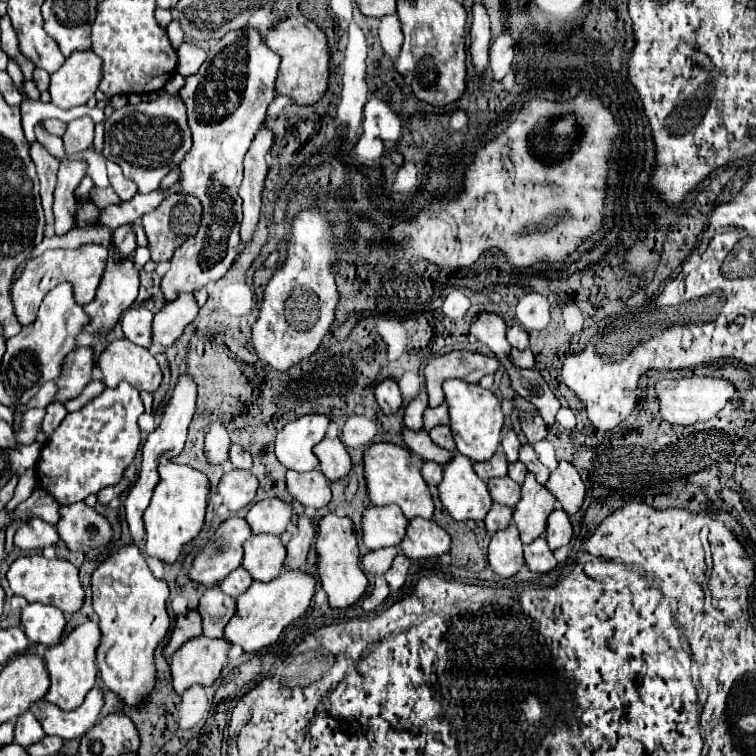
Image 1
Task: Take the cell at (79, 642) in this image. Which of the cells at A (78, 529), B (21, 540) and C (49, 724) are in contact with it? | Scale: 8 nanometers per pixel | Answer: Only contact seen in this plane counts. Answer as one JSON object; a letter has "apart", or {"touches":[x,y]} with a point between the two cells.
{"A":"apart","B":"apart","C":{"touches":[71,709]}}

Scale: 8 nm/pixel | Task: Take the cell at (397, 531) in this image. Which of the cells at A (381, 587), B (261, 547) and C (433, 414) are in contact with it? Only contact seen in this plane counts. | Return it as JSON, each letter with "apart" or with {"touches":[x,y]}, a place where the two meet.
{"A":"apart","B":"apart","C":"apart"}

